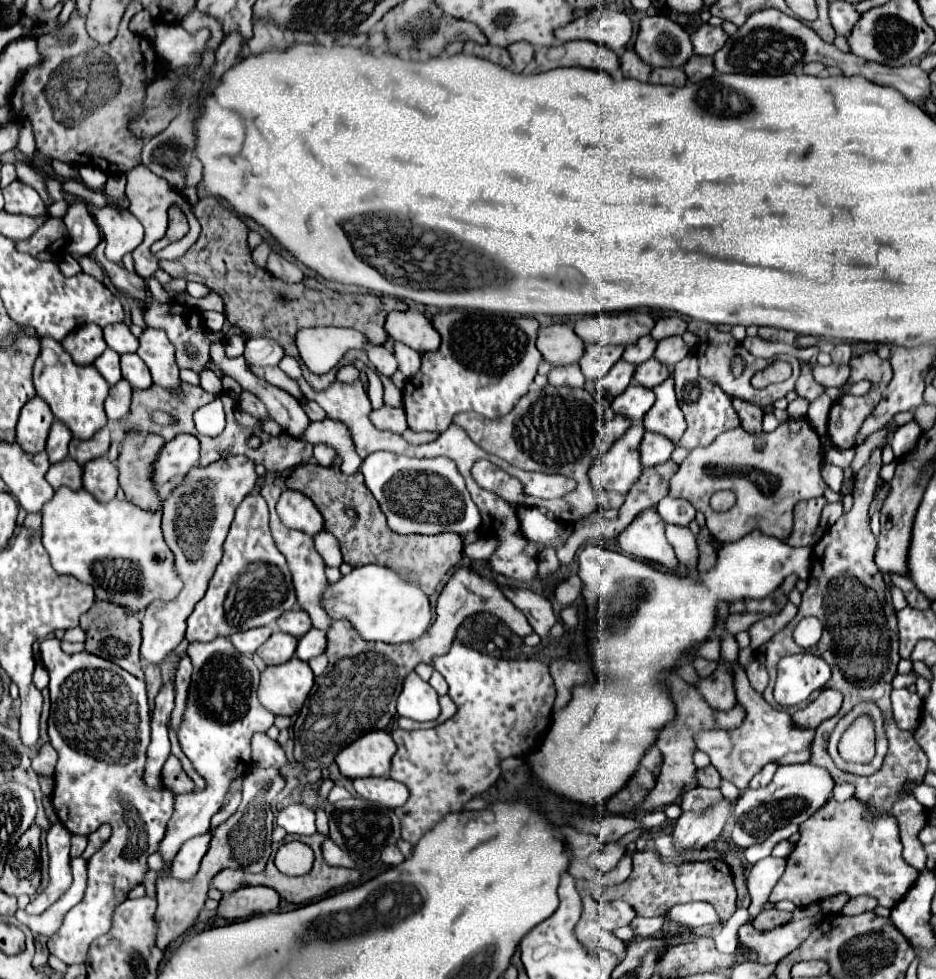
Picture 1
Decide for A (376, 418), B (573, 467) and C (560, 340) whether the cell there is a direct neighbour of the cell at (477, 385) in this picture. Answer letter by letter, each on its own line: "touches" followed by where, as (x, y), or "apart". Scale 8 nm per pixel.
A: touches (406, 416)
B: touches (494, 417)
C: touches (536, 345)

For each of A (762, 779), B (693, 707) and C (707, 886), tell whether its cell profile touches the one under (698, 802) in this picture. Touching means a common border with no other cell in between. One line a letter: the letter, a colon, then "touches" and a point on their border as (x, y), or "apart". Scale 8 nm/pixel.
A: apart
B: touches (685, 790)
C: apart

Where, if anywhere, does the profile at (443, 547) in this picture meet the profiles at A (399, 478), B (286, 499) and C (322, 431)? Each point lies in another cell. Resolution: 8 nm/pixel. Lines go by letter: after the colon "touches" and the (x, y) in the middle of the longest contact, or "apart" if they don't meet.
A: touches (386, 517)
B: touches (310, 500)
C: touches (347, 473)

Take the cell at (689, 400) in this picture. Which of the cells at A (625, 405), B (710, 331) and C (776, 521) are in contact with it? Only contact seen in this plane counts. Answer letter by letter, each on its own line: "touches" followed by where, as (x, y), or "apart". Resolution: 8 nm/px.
A: apart
B: touches (707, 378)
C: touches (714, 439)

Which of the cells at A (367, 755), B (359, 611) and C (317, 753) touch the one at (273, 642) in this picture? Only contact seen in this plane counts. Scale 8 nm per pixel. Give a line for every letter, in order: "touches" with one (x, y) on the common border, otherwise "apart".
A: apart
B: apart
C: apart

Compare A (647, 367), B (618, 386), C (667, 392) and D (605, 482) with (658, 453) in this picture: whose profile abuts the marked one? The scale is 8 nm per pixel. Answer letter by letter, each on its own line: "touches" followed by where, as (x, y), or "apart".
A: apart
B: apart
C: touches (662, 435)
D: touches (639, 450)

